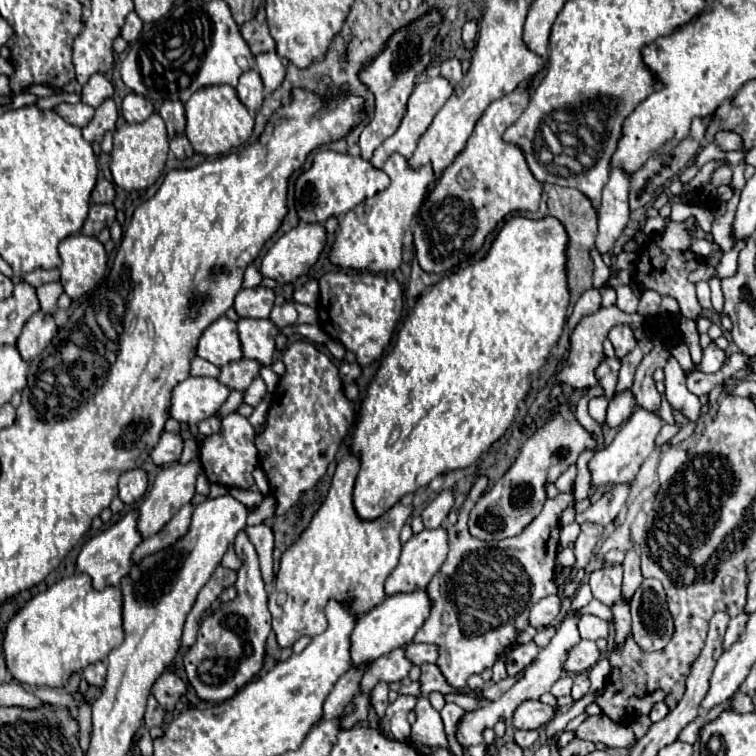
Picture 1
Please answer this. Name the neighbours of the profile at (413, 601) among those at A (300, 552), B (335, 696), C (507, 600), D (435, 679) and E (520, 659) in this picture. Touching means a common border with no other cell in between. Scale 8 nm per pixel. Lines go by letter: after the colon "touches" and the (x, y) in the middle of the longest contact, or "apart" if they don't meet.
A: touches (374, 607)
B: touches (361, 662)
C: touches (427, 616)
D: apart
E: apart

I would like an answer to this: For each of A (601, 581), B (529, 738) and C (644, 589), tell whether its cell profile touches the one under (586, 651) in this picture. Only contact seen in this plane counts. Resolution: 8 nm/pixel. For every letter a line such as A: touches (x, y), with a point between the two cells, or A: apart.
A: apart
B: apart
C: apart

